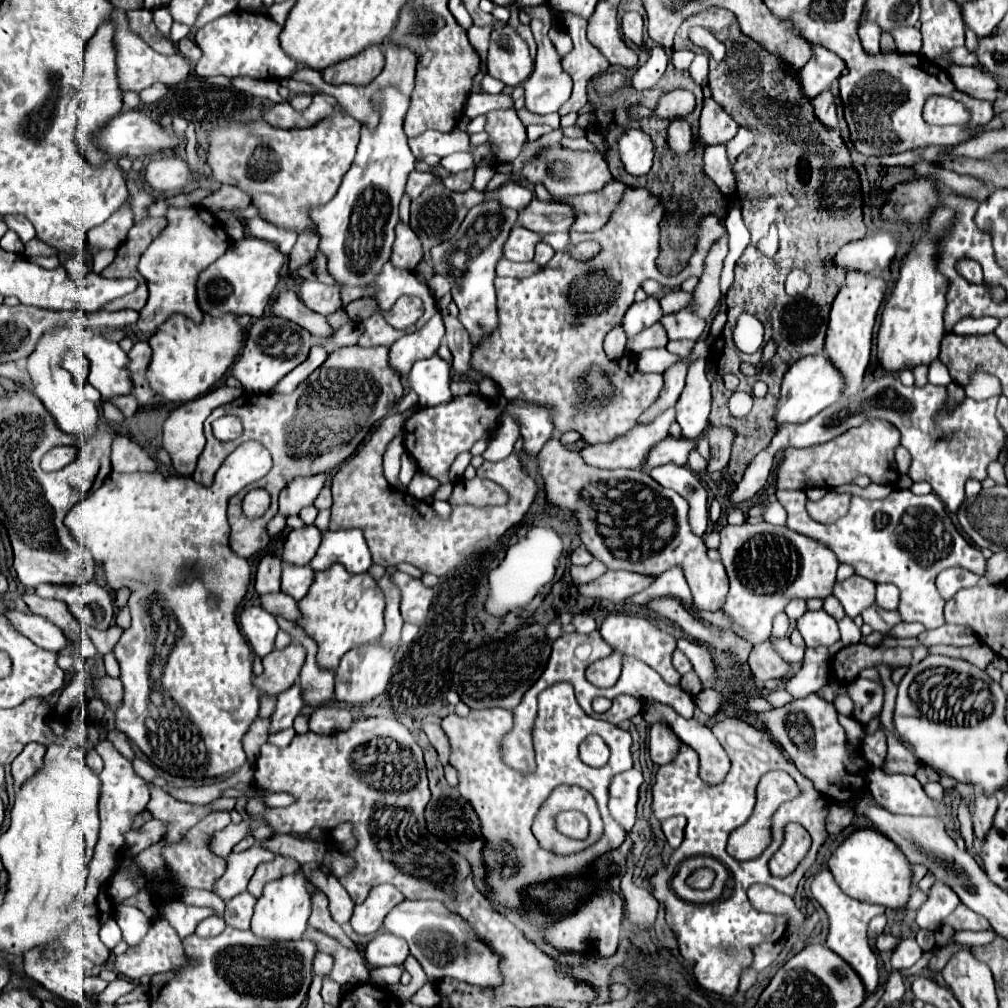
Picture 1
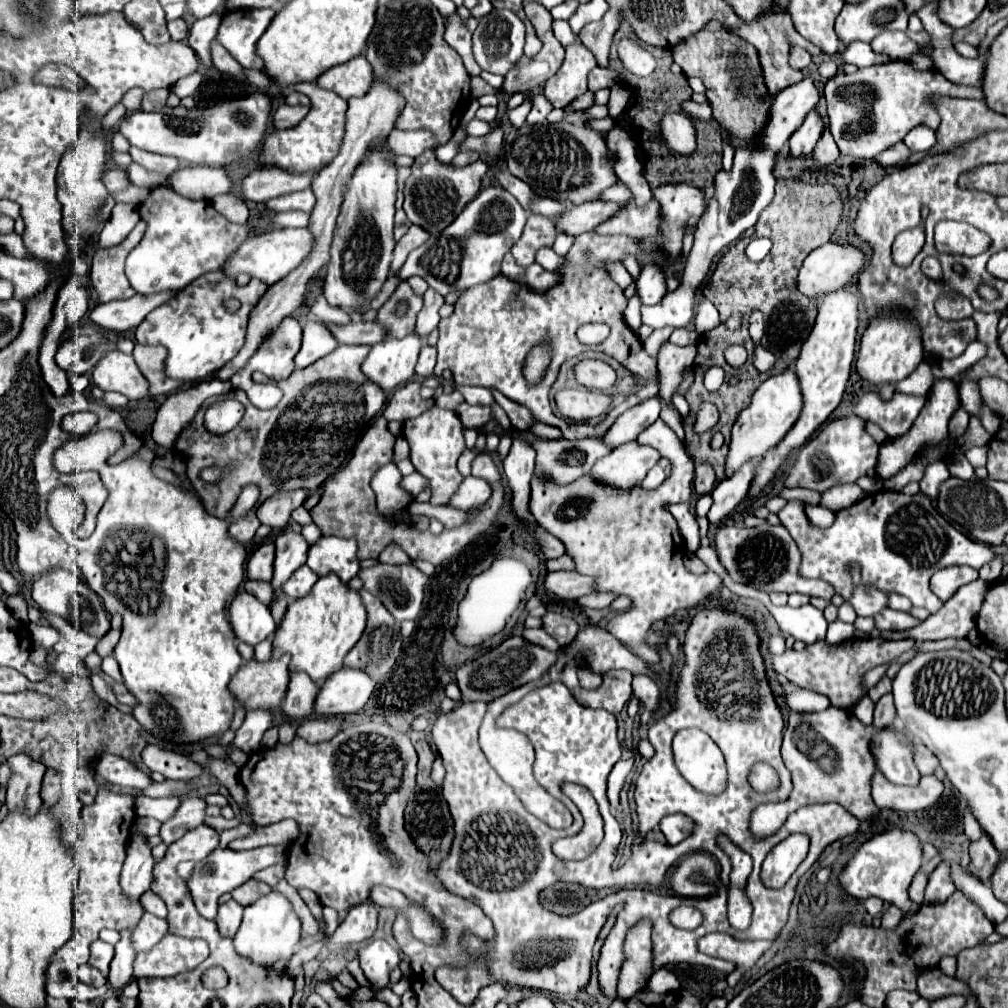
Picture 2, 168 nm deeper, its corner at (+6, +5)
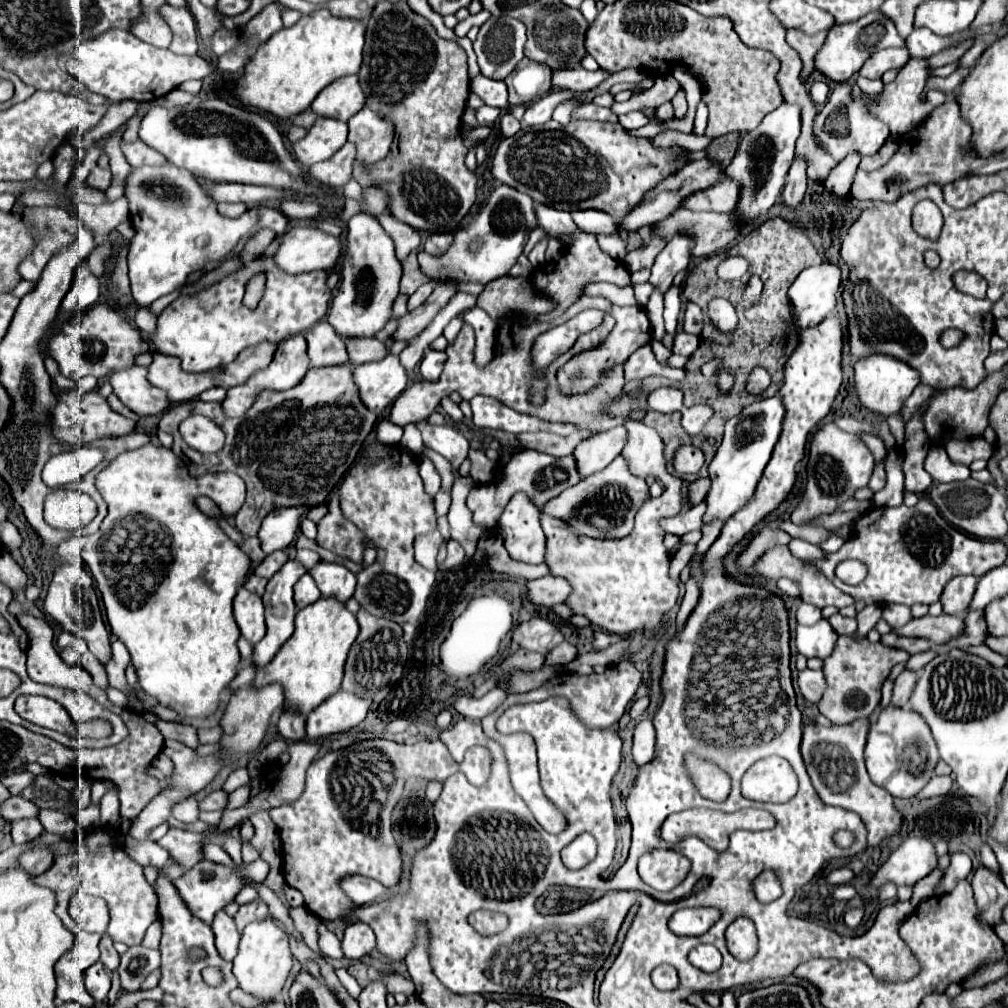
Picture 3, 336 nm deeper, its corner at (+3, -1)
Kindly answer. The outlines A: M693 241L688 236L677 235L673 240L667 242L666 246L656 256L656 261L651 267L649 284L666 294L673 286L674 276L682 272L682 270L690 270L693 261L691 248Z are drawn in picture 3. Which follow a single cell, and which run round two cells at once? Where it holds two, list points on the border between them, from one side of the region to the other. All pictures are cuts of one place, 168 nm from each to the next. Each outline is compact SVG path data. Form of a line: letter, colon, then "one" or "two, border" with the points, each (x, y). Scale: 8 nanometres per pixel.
A: one

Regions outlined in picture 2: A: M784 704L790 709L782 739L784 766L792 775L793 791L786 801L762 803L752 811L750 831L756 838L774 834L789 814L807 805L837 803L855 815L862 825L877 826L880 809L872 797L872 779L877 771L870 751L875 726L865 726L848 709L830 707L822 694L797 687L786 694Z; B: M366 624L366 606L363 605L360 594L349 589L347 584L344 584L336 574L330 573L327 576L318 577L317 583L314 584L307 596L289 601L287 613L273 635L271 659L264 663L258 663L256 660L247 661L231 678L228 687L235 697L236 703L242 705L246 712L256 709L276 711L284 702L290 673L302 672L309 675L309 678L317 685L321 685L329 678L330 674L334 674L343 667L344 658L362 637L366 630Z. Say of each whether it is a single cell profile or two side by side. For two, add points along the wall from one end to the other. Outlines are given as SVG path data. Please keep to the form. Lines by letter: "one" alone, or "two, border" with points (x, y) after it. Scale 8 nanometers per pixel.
A: two, border (829, 707), (811, 712), (791, 711)
B: two, border (271, 659), (286, 653), (289, 656), (287, 666), (289, 673)

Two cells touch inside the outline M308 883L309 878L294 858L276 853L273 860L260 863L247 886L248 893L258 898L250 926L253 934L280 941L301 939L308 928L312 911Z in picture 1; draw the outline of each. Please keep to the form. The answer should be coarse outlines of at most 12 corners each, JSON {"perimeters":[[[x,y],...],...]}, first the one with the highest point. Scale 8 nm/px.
{"perimeters":[[[276,853],[258,865],[247,886],[261,897],[266,883],[300,870],[296,859]],[[297,870],[266,883],[251,931],[272,940],[304,936],[309,878]]]}

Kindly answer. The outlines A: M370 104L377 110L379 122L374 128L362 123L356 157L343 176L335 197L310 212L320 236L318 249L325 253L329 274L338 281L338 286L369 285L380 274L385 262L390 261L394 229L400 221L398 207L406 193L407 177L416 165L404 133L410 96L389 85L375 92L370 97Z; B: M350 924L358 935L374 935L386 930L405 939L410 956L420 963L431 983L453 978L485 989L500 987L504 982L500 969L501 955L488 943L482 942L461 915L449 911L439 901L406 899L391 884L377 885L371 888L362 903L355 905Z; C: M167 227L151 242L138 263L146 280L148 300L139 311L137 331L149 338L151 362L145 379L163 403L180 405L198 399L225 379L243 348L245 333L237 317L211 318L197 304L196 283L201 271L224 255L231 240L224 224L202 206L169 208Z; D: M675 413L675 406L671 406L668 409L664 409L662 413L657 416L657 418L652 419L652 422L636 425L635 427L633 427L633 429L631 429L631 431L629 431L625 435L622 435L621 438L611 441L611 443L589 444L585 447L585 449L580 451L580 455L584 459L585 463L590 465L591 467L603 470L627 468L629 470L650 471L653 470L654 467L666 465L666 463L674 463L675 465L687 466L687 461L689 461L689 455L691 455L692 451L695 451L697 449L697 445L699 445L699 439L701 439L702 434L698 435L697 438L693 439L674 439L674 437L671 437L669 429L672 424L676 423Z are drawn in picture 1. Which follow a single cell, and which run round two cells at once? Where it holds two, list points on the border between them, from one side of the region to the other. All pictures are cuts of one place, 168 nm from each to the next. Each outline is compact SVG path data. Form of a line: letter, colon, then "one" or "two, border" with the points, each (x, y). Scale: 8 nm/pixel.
A: one
B: two, border (406, 900), (400, 902), (383, 919), (383, 929)
C: two, border (204, 314), (200, 322), (195, 323), (180, 313), (174, 313), (149, 337)
D: two, border (669, 436), (661, 440), (648, 453), (642, 465), (643, 469)

